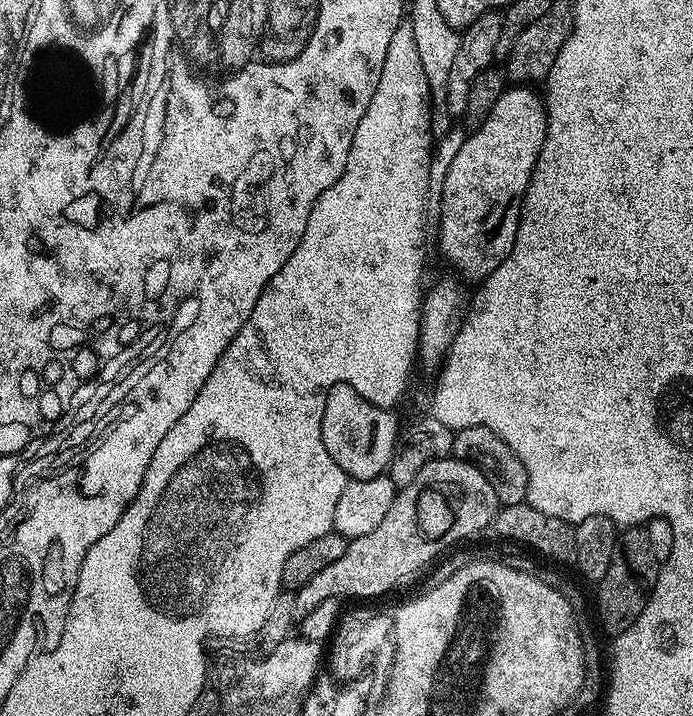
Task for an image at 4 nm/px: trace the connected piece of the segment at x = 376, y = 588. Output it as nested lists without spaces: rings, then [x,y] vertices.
[[[455,458],[426,462],[426,466],[418,470],[418,478],[414,478],[410,486],[397,491],[386,518],[382,518],[381,524],[375,530],[370,530],[370,534],[362,534],[362,538],[357,540],[349,540],[342,558],[335,559],[330,566],[323,567],[318,574],[314,574],[304,586],[294,592],[293,617],[299,618],[310,614],[310,610],[326,602],[326,598],[380,596],[383,592],[393,591],[396,588],[396,581],[407,581],[406,573],[412,574],[413,568],[417,568],[417,565],[422,566],[428,557],[436,560],[445,550],[467,541],[467,536],[476,536],[484,527],[487,529],[497,511],[498,501],[494,494],[494,486],[490,486],[482,470]]]

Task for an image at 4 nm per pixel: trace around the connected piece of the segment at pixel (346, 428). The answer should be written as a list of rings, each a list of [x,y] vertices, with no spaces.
[[[335,384],[328,389],[328,397],[324,403],[322,414],[321,436],[326,442],[326,450],[330,450],[330,458],[342,466],[342,470],[353,480],[365,480],[385,475],[388,464],[396,449],[397,436],[372,436],[372,412],[382,411],[382,406],[374,406],[354,386]]]

